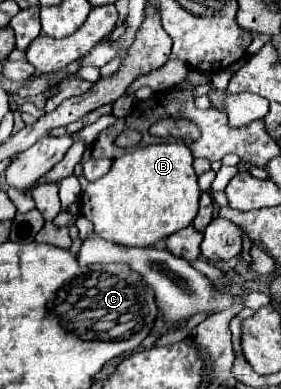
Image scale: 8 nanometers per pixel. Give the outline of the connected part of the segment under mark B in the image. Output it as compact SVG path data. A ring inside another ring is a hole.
M183 140L142 146L132 152L126 152L112 162L108 174L86 186L86 190L78 200L80 212L94 224L94 232L108 242L122 246L148 246L158 240L164 240L172 232L178 232L184 226L192 224L198 212L200 188L198 188L198 176L192 168L192 160L194 158Z

